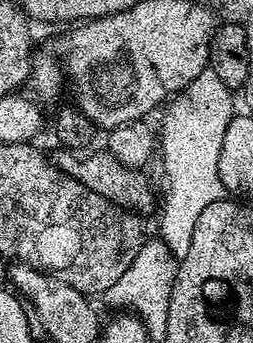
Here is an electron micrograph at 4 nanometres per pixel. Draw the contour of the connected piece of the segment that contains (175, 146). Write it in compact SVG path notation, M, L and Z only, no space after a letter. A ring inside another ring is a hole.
M208 69L202 71L186 91L174 96L162 112L163 132L158 132L157 147L161 155L163 151L163 171L171 192L164 203L162 200L161 225L157 233L177 260L189 253L193 228L201 212L213 205L213 201L224 198L225 190L218 176L218 157L225 131L237 111L231 99L234 99L233 92L217 73Z

